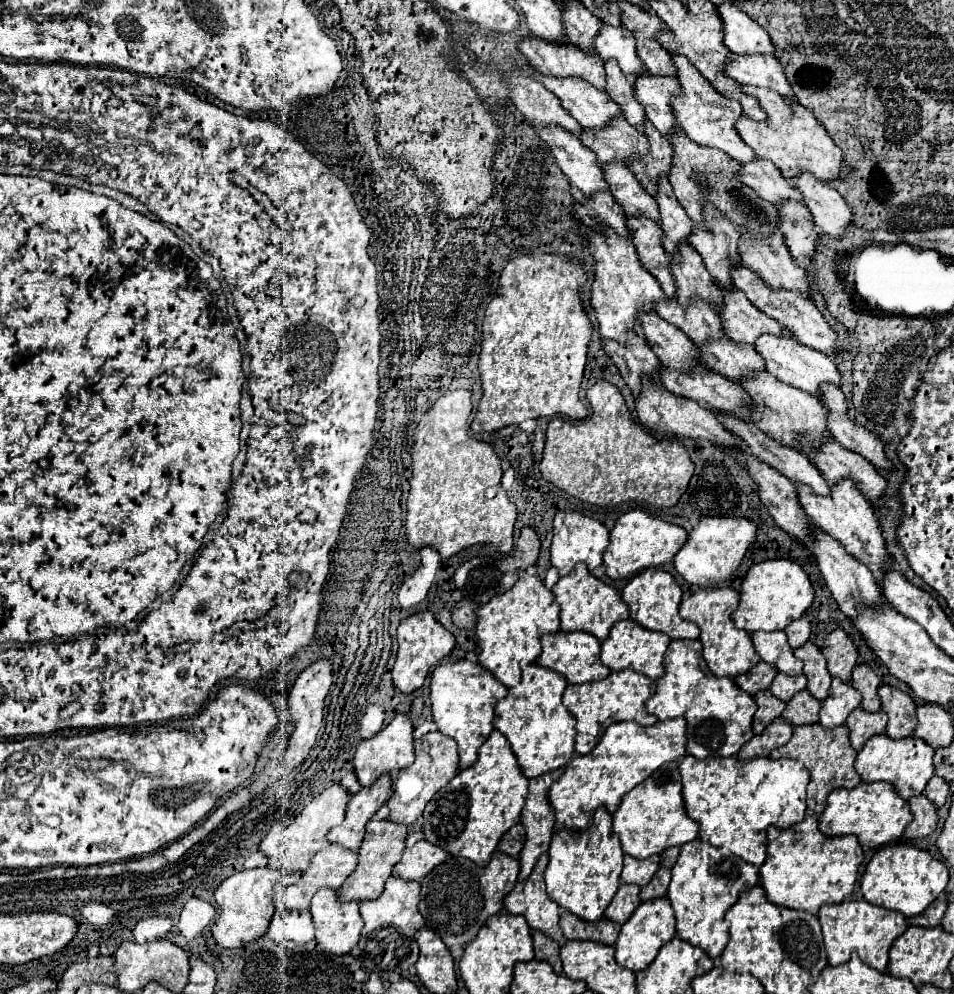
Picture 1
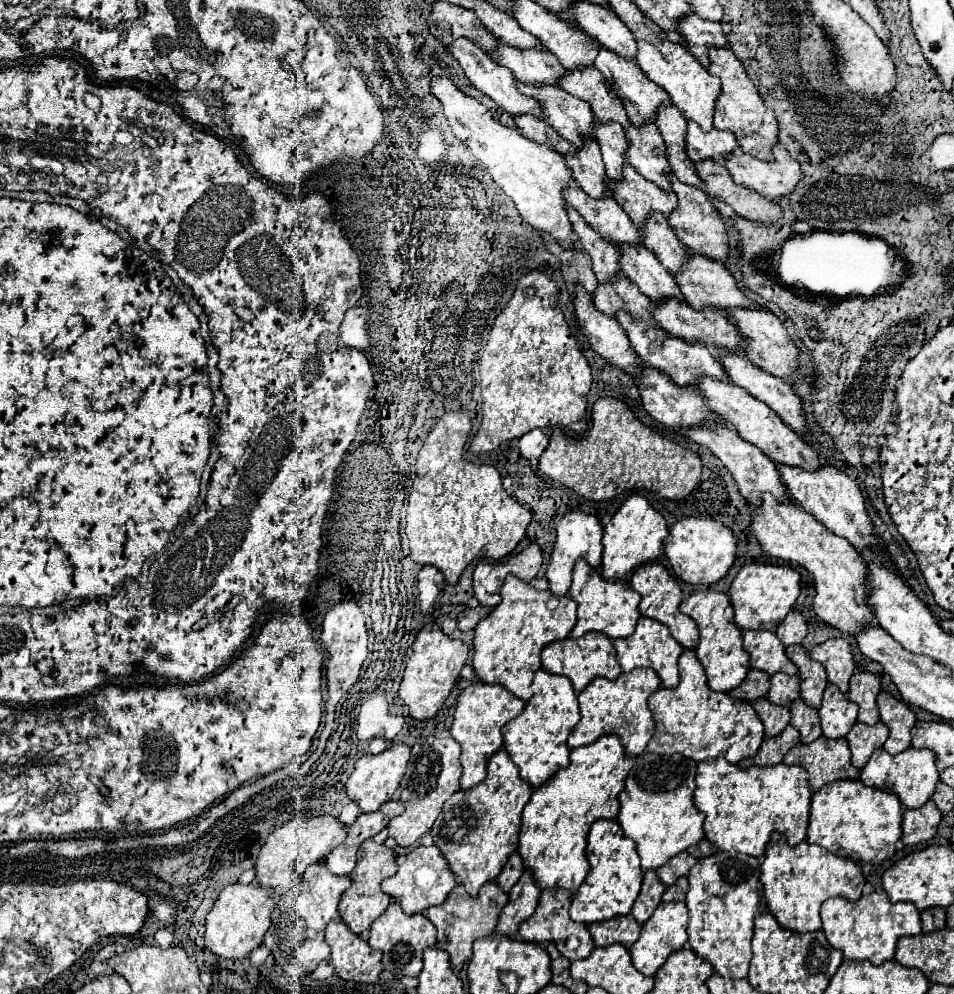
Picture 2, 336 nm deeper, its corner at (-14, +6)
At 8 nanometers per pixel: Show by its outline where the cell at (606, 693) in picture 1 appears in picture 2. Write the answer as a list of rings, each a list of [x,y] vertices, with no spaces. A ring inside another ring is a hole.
[[[635,669],[629,673],[621,673],[617,679],[597,677],[579,693],[579,709],[581,719],[573,727],[569,735],[569,749],[589,745],[603,735],[619,735],[625,747],[627,757],[637,757],[645,751],[647,741],[653,735],[655,721],[651,719],[651,711],[647,707],[647,699],[661,687],[661,679],[653,669]]]

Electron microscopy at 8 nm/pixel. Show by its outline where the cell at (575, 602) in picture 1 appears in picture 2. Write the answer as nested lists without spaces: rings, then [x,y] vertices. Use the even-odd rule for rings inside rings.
[[[579,559],[575,561],[573,567],[573,585],[569,589],[569,595],[577,601],[577,625],[573,627],[573,631],[569,633],[571,639],[577,639],[589,631],[599,631],[603,635],[607,635],[609,639],[619,639],[619,637],[627,637],[635,631],[635,623],[641,617],[639,613],[639,593],[633,591],[631,587],[623,585],[623,583],[611,583],[605,581],[593,567],[587,565],[587,561]]]

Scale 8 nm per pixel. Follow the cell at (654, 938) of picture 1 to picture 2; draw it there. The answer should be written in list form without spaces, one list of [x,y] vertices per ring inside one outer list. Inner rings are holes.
[[[661,903],[655,913],[647,919],[647,923],[643,923],[641,929],[641,937],[633,943],[631,957],[633,957],[633,965],[639,973],[643,975],[655,975],[657,969],[667,961],[667,957],[679,949],[685,947],[687,943],[687,907],[685,903]]]

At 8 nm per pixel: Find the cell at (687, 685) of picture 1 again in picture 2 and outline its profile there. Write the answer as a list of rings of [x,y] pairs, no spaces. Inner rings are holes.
[[[689,649],[679,657],[679,685],[675,689],[657,689],[649,697],[649,709],[655,721],[655,733],[647,751],[657,755],[679,753],[697,763],[711,757],[725,757],[725,761],[735,765],[745,757],[753,757],[763,743],[763,723],[753,707],[727,693],[711,691],[701,663]]]

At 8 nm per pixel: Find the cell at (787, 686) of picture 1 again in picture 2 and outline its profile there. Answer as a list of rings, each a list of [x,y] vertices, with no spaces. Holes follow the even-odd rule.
[[[771,675],[771,689],[767,699],[775,705],[789,705],[791,701],[799,699],[799,677],[797,675]]]

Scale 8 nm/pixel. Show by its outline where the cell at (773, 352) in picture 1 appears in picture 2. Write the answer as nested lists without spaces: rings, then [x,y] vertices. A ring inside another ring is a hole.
[[[691,253],[691,257],[687,259],[687,265],[683,265],[683,273],[675,273],[673,275],[675,281],[679,281],[679,289],[685,297],[687,303],[691,303],[695,309],[703,309],[707,305],[713,305],[721,311],[727,311],[731,307],[759,307],[757,303],[749,301],[743,295],[743,289],[735,283],[733,275],[725,269],[725,265],[721,261],[709,261],[709,257],[703,257],[699,253]]]

